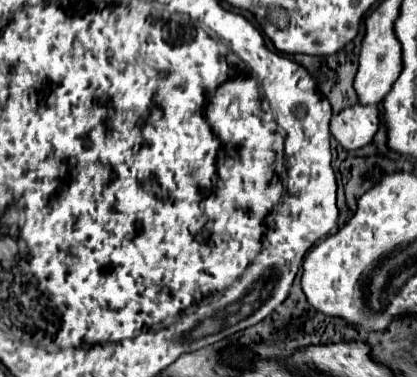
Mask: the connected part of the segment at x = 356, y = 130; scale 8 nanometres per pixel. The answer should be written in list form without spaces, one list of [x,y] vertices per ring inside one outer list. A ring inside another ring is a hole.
[[[352,105],[330,121],[330,131],[344,149],[358,149],[372,141],[378,131],[380,111],[376,105]]]

